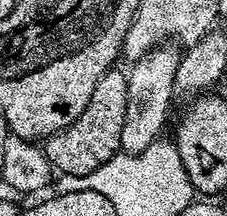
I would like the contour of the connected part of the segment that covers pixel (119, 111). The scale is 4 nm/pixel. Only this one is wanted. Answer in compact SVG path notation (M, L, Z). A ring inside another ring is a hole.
M111 70L101 78L99 85L95 85L95 93L91 93L91 101L87 101L87 109L71 125L44 140L43 150L53 169L60 174L90 176L122 150L120 137L126 120L127 89L128 77L124 70Z

